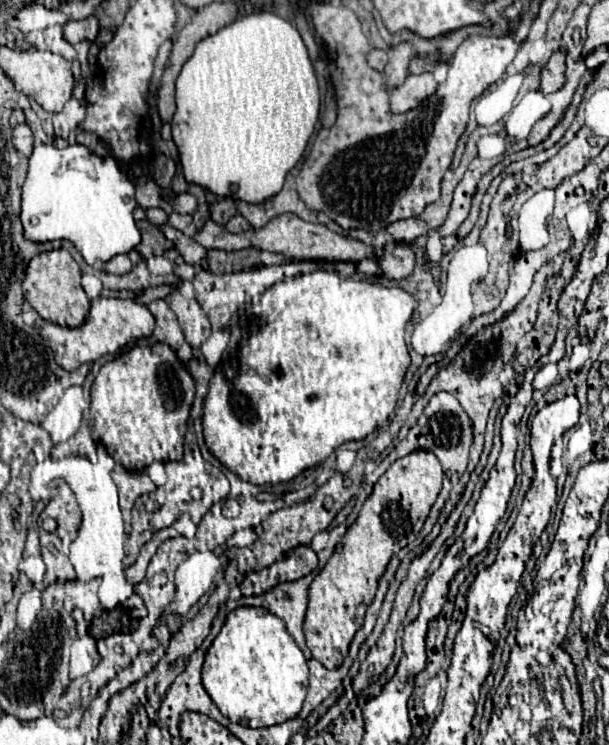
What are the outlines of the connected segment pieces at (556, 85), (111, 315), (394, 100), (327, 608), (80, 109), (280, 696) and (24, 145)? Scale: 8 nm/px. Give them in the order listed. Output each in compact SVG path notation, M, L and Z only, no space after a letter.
M560 50L550 56L546 66L540 70L540 88L538 88L540 92L552 94L560 90L560 86L564 84L564 60L566 60L566 54Z
M94 298L90 302L90 312L82 326L66 328L48 320L38 320L36 328L38 334L46 340L46 344L50 344L54 358L58 360L58 366L66 368L68 372L74 372L84 362L94 362L104 354L116 354L128 342L138 340L142 336L150 336L154 330L154 316L146 306L140 306L134 300Z
M432 72L410 74L402 86L398 86L390 92L392 112L404 114L404 112L416 108L424 98L428 98L436 92L436 86L438 86L438 82L434 80Z
M424 448L398 458L374 484L356 522L346 530L340 550L316 574L308 588L308 610L304 618L304 636L312 656L326 668L338 668L348 656L348 646L364 622L364 612L374 600L376 586L390 558L412 544L420 532L436 496L442 488L442 466L438 458Z
M70 98L70 100L64 104L62 112L52 114L52 122L54 122L54 132L56 132L56 136L66 140L68 134L70 134L70 130L74 130L74 128L84 120L84 116L86 116L84 104L78 102L76 98Z
M240 606L226 616L226 622L212 646L208 648L202 664L202 684L218 710L236 724L250 728L266 728L282 724L298 716L308 692L308 664L294 638L288 634L284 622L266 608Z
M18 124L14 128L14 138L12 138L16 150L22 154L22 156L30 156L32 152L32 142L34 142L34 136L32 136L32 130L28 124Z

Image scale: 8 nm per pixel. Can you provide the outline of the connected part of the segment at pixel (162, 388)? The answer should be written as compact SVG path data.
M166 344L152 346L134 346L128 352L122 352L114 360L106 362L94 384L92 384L92 402L90 402L90 420L94 426L94 436L102 442L108 454L122 464L126 470L144 470L152 462L182 460L182 442L186 434L186 422L190 416L190 406L194 400L194 380L186 364L176 356L176 352Z

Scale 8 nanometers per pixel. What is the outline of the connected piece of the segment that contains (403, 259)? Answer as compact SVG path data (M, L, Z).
M390 244L384 248L382 256L378 258L378 268L384 278L400 280L412 274L414 270L414 252L410 244Z

